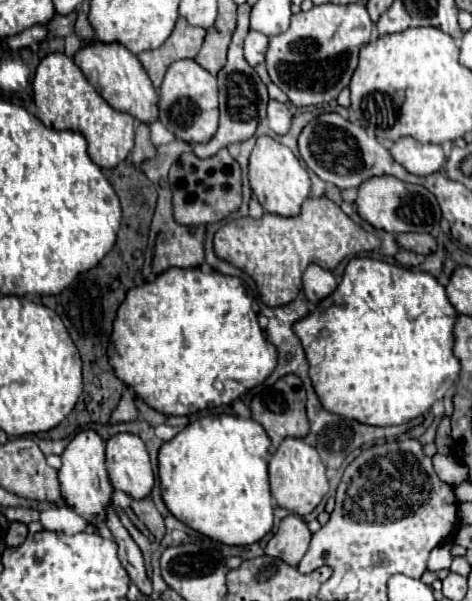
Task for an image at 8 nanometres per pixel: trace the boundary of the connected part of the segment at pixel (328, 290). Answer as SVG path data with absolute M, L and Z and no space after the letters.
M311 263L307 267L307 271L303 273L303 291L313 305L317 305L321 299L331 295L335 291L335 287L337 287L337 281L335 281L333 273L315 263Z

